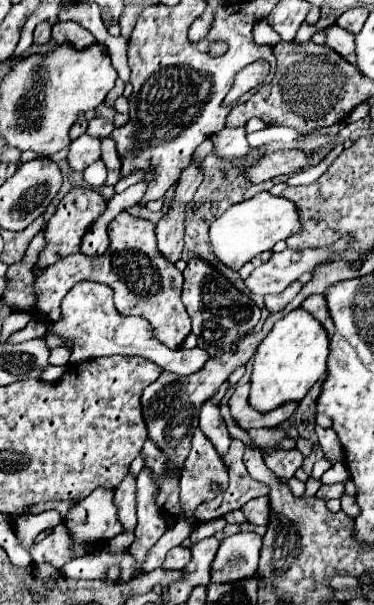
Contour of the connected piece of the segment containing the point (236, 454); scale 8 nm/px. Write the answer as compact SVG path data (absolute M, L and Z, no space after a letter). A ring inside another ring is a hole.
M233 440L229 454L223 456L223 462L229 468L229 488L197 508L195 518L193 518L193 526L199 522L223 518L225 514L239 510L251 498L267 496L269 488L249 476L245 464L243 464L243 450L245 450L243 442Z

